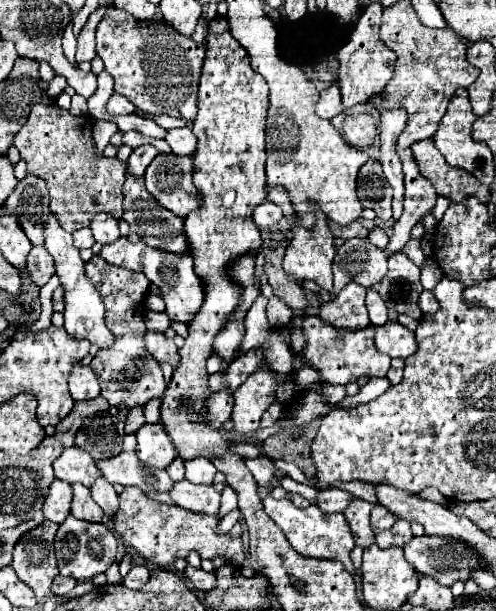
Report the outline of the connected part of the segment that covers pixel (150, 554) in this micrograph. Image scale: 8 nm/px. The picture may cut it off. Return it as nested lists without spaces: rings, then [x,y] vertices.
[[[126,486],[120,494],[120,508],[112,516],[114,532],[122,536],[146,562],[152,562],[160,568],[172,568],[178,558],[186,558],[190,552],[198,552],[202,560],[222,558],[232,562],[232,566],[242,566],[246,554],[242,550],[242,538],[232,538],[228,532],[220,532],[220,520],[212,514],[188,512],[174,504],[164,504],[148,498],[138,486]]]

